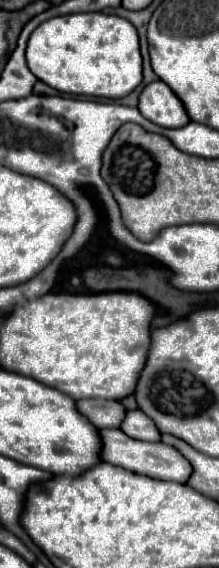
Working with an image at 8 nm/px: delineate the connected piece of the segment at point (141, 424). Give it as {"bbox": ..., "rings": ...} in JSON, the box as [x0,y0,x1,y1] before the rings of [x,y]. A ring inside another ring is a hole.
{"bbox":[121,410,161,442],"rings":[[[141,410],[127,412],[127,418],[123,420],[121,430],[135,440],[147,440],[147,442],[155,442],[155,436],[161,436],[155,422],[147,418],[147,414],[143,414]]]}

